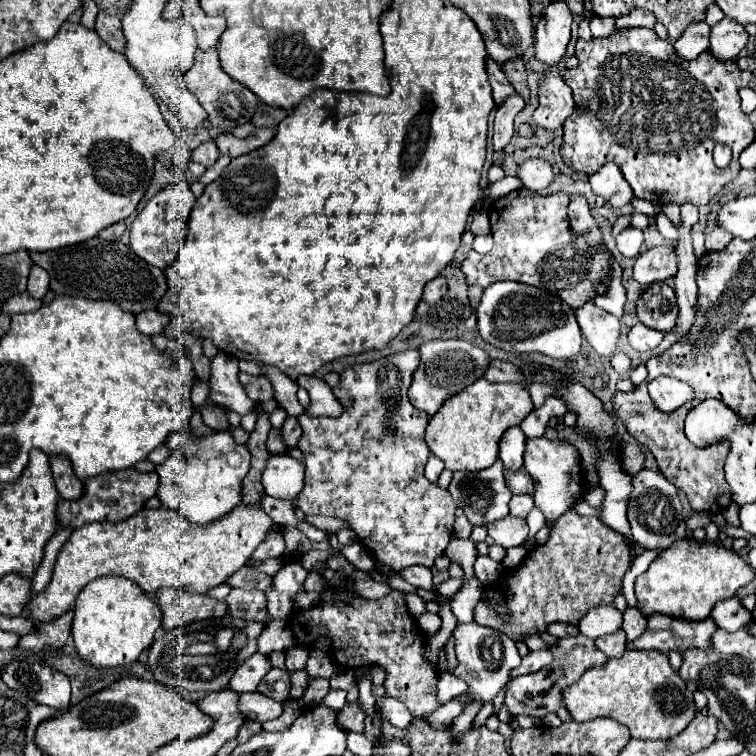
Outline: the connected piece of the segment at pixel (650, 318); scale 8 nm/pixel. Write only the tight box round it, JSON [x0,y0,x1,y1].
[637,282,677,332]

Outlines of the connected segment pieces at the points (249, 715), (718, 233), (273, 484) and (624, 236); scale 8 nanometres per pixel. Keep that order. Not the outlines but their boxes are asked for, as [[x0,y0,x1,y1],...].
[[239,692,281,724],[705,228,733,250],[261,454,303,500],[617,226,643,258]]

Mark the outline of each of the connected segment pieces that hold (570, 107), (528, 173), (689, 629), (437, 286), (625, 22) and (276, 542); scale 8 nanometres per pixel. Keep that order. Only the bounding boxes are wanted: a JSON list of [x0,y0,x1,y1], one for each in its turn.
[[533,74,575,130],[517,158,553,192],[627,614,717,652],[423,276,447,304],[615,10,655,30],[251,528,285,560]]

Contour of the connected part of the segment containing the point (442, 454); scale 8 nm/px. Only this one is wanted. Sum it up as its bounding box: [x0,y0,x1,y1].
[425,378,533,472]

